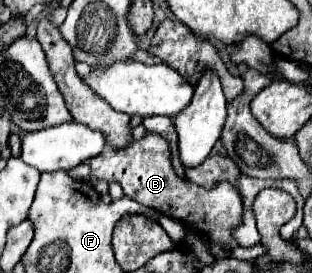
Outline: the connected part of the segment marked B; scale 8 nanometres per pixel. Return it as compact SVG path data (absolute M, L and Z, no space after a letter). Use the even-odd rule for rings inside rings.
M149 133L141 141L133 141L127 149L119 151L105 149L103 153L99 153L99 157L89 161L89 167L93 183L117 181L129 199L149 209L155 209L167 217L173 217L187 227L193 227L193 231L207 235L215 243L227 245L227 249L237 247L237 243L231 237L231 229L237 227L243 213L243 203L237 189L233 189L233 185L223 181L215 189L207 191L201 189L199 185L193 185L191 181L179 179L175 169L171 167L169 145L161 135Z

